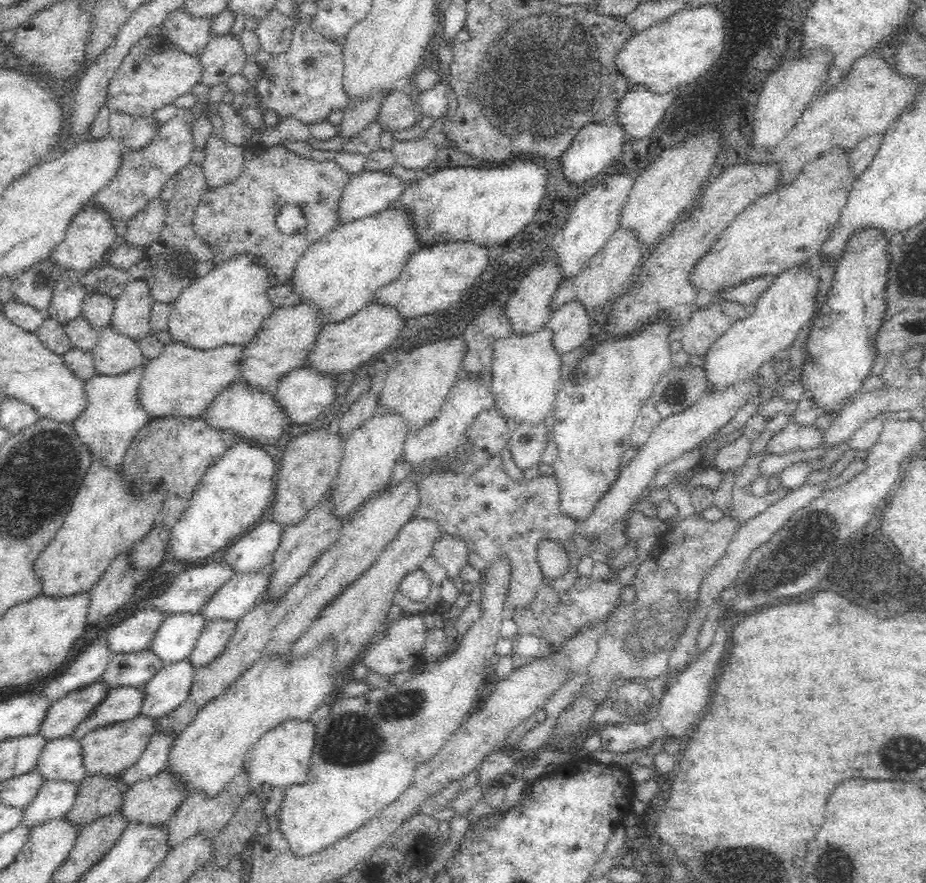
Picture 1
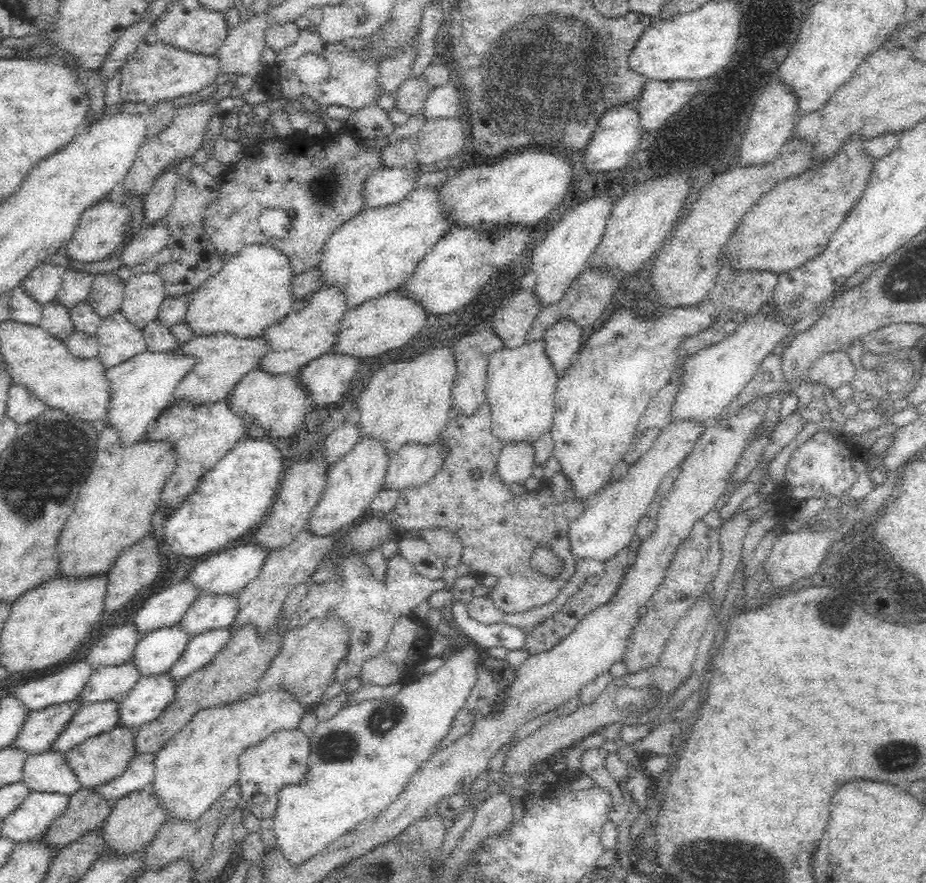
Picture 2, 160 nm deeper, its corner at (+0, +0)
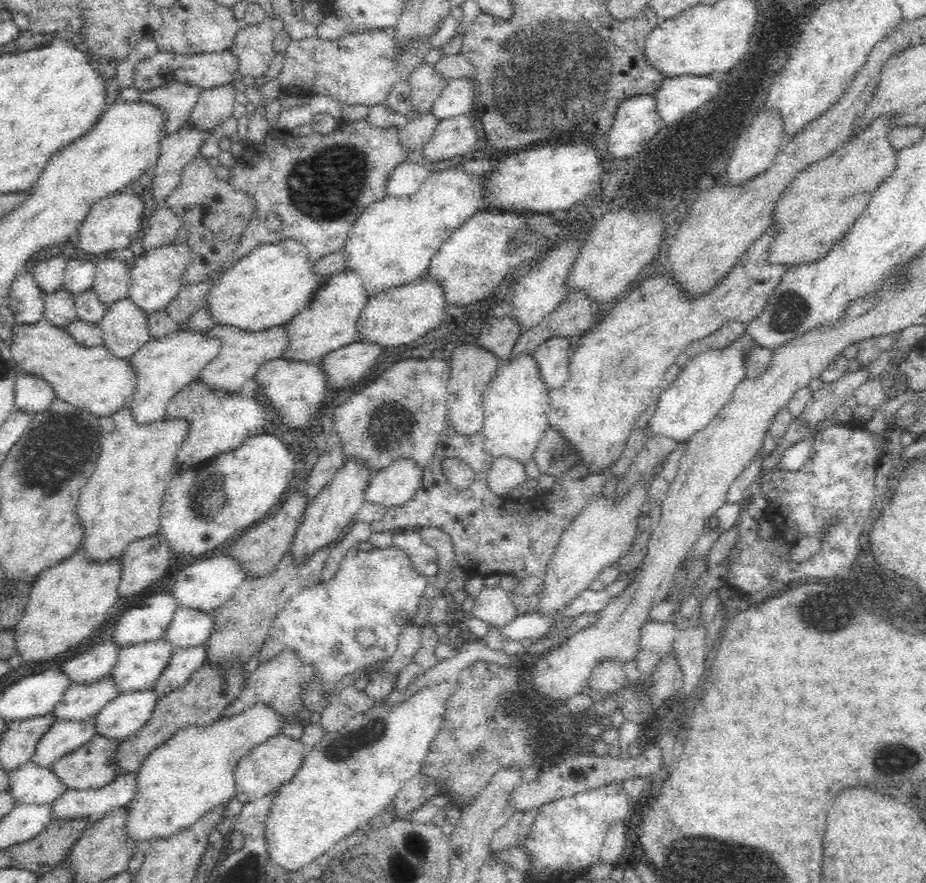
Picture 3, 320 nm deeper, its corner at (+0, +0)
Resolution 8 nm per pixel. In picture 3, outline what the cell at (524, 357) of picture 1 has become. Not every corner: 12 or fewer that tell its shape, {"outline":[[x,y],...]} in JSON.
{"outline":[[533,352],[499,359],[483,390],[484,449],[522,463],[549,426]]}

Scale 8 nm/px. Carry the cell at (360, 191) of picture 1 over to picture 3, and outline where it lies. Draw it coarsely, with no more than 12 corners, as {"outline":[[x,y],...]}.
{"outline":[[404,160],[387,176],[386,196],[420,189],[432,167]]}

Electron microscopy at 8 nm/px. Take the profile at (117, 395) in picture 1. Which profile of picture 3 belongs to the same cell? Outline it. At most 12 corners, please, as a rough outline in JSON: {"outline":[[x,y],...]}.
{"outline":[[178,328],[127,358],[136,424],[164,419],[217,340]]}

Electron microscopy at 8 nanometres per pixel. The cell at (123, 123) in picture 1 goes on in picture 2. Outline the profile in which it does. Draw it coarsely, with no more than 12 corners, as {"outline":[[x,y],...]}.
{"outline":[[122,102],[123,114],[144,119],[146,138],[162,132],[173,119],[174,102],[154,106]]}

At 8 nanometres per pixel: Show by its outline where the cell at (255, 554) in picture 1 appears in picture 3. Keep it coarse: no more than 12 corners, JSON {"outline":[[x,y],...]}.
{"outline":[[238,557],[182,568],[169,590],[178,608],[213,609],[248,576]]}

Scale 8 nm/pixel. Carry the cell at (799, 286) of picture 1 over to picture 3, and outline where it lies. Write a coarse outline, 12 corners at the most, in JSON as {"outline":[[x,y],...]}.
{"outline":[[758,341],[690,357],[656,401],[650,434],[682,443],[730,402]]}

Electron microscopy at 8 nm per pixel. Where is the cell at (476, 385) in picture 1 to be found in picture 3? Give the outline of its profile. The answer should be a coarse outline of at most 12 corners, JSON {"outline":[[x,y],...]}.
{"outline":[[396,457],[375,471],[366,503],[386,510],[420,488],[423,466]]}

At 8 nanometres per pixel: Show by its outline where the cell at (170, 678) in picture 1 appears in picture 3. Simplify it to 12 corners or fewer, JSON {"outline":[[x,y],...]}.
{"outline":[[120,693],[95,716],[96,734],[134,736],[161,697]]}

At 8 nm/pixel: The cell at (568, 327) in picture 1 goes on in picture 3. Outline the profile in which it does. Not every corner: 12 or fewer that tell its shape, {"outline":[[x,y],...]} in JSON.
{"outline":[[552,336],[533,352],[548,387],[568,380],[570,336]]}

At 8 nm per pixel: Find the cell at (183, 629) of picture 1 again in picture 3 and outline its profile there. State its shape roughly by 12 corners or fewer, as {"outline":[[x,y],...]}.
{"outline":[[164,636],[124,647],[120,693],[152,689],[175,646]]}

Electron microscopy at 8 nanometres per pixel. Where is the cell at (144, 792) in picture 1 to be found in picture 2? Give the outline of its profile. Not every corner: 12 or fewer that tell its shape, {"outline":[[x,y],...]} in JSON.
{"outline":[[151,787],[112,803],[105,852],[147,847],[168,817]]}

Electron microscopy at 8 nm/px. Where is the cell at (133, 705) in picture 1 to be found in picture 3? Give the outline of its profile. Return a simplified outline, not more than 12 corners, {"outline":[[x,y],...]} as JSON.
{"outline":[[95,717],[58,719],[31,760],[48,767],[96,735]]}

